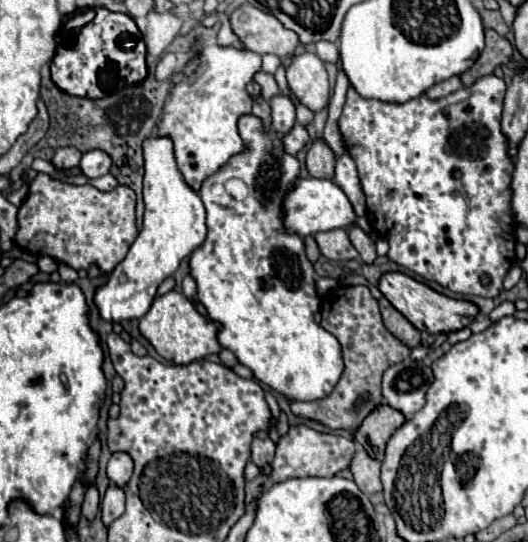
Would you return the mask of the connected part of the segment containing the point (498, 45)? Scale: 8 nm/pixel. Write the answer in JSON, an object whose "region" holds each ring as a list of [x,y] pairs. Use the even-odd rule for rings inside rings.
{"region":[[[488,29],[486,31],[486,47],[480,53],[480,57],[474,61],[474,65],[462,73],[462,83],[464,85],[472,85],[472,81],[476,81],[478,77],[490,75],[494,71],[494,67],[504,65],[512,59],[512,45],[506,37],[500,37],[496,31]]]}

